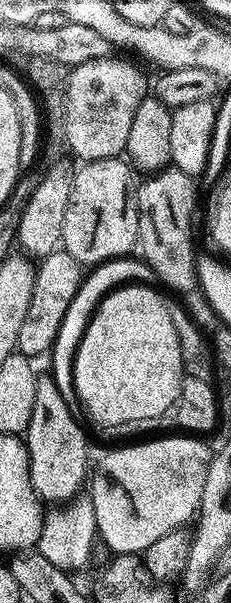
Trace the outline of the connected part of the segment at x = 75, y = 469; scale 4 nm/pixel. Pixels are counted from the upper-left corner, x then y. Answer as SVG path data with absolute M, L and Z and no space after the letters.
M39 374L35 378L35 389L33 390L33 412L29 418L29 424L25 433L27 445L27 458L31 485L40 501L57 500L53 502L71 502L79 496L85 481L89 476L89 464L87 468L87 436L79 425L80 417L65 406L65 398L61 398L61 390L57 390L57 382L50 374Z

